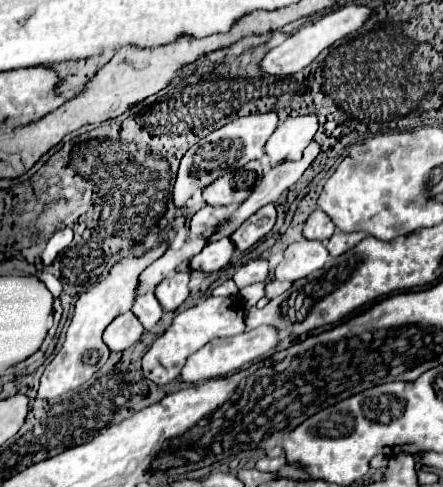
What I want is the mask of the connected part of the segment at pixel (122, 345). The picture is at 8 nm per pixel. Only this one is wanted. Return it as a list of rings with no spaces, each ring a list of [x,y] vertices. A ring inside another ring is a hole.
[[[132,311],[116,317],[104,331],[104,343],[110,351],[124,351],[132,347],[144,333],[144,327]]]

